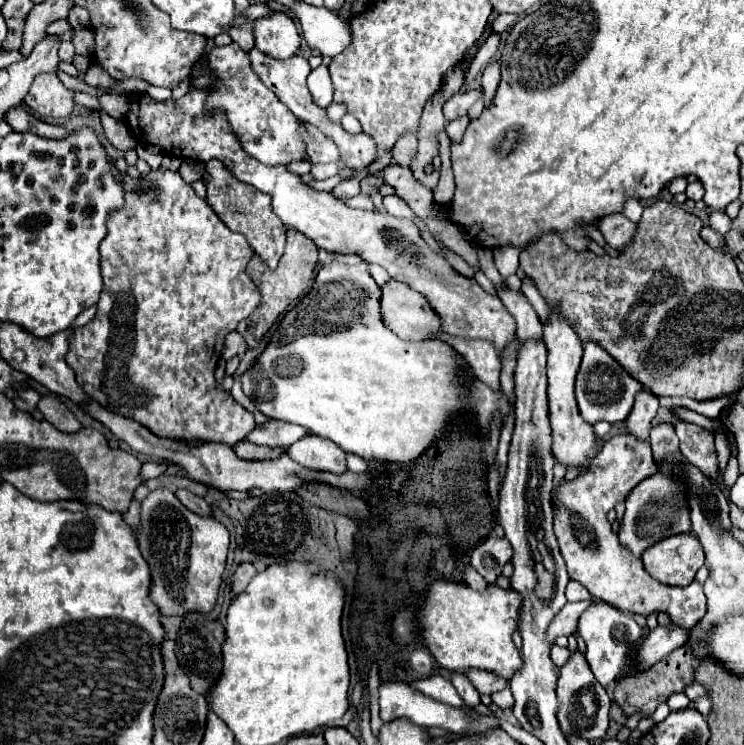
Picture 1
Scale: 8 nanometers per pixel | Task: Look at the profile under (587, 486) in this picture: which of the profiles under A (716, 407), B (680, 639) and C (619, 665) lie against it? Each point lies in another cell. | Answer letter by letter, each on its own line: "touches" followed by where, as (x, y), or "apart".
A: apart
B: touches (679, 625)
C: touches (617, 608)

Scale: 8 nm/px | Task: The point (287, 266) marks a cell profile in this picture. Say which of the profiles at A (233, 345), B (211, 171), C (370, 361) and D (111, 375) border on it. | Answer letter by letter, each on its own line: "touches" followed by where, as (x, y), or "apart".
A: touches (240, 335)
B: touches (279, 258)
C: touches (312, 283)
D: touches (256, 290)

